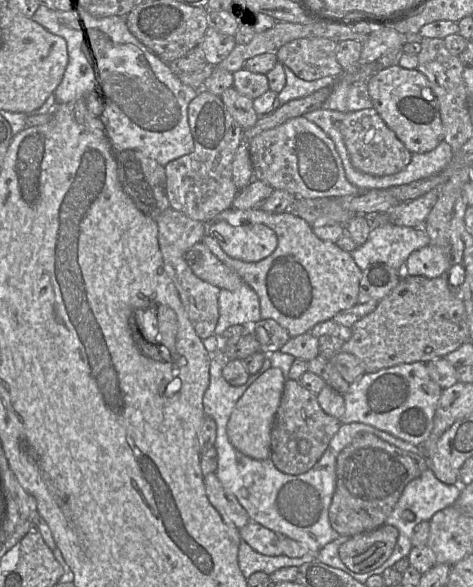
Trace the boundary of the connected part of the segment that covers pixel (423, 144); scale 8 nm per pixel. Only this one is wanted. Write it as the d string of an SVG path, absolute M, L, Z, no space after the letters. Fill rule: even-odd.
M398 64L380 69L368 79L367 86L373 108L412 154L427 153L444 140L444 127L436 95L430 81L417 69L405 69Z

